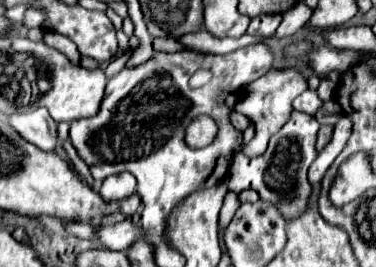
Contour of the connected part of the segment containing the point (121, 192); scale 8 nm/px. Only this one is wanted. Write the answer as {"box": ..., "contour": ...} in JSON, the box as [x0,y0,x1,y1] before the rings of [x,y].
{"box":[101,172,135,200],"contour":[[[129,172],[109,176],[101,184],[103,200],[123,200],[129,198],[131,194],[135,194],[135,176],[131,176]]]}

